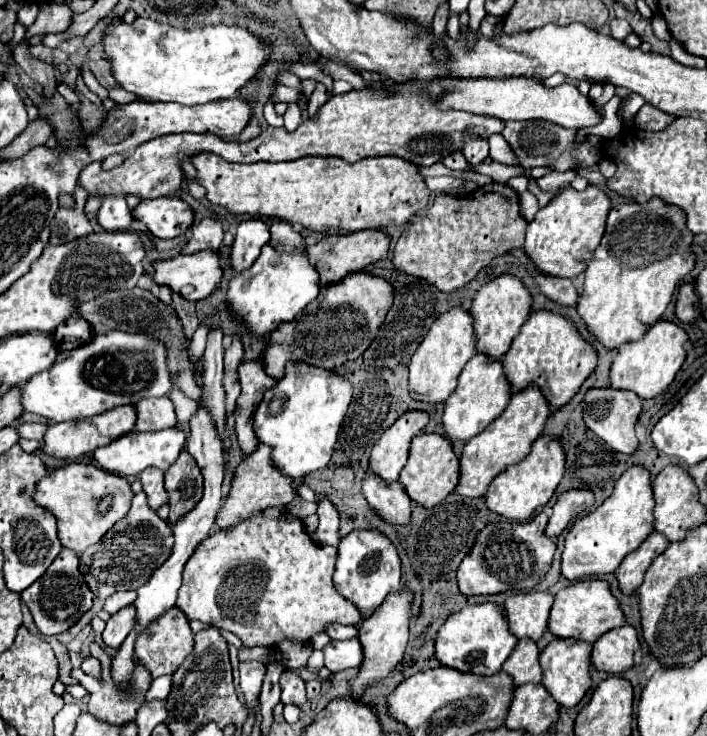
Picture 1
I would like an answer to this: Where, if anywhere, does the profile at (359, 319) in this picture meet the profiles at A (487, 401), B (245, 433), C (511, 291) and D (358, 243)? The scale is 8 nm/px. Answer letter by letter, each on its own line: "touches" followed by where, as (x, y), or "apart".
A: apart
B: touches (266, 372)
C: apart
D: touches (342, 278)

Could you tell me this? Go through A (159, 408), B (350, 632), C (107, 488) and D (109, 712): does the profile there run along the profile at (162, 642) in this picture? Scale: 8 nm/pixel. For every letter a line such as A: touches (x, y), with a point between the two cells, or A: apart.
A: apart
B: apart
C: apart
D: touches (145, 666)

